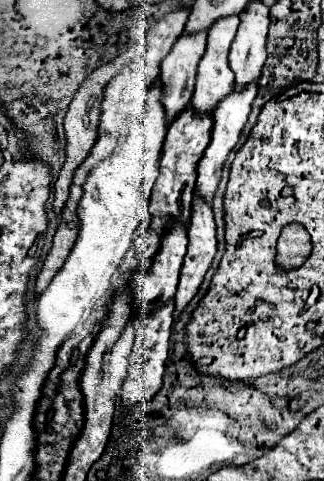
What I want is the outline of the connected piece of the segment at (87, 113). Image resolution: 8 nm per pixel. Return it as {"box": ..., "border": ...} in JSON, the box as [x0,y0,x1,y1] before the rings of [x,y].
{"box":[53,58,123,216],"border":[[[115,58],[111,60],[109,64],[97,68],[95,72],[91,72],[83,84],[77,88],[71,104],[69,104],[69,110],[65,114],[65,120],[63,120],[63,126],[65,126],[65,136],[67,136],[67,146],[65,146],[65,152],[67,152],[67,160],[59,172],[59,178],[55,182],[55,200],[53,200],[53,208],[57,212],[57,216],[61,216],[61,210],[65,206],[65,200],[67,200],[67,192],[69,192],[69,184],[71,184],[71,176],[75,172],[75,168],[87,158],[91,146],[95,144],[97,140],[97,124],[99,124],[99,106],[101,106],[101,98],[103,98],[103,84],[107,80],[111,80],[111,76],[115,76],[119,70],[123,68],[123,60],[121,58]]]}

